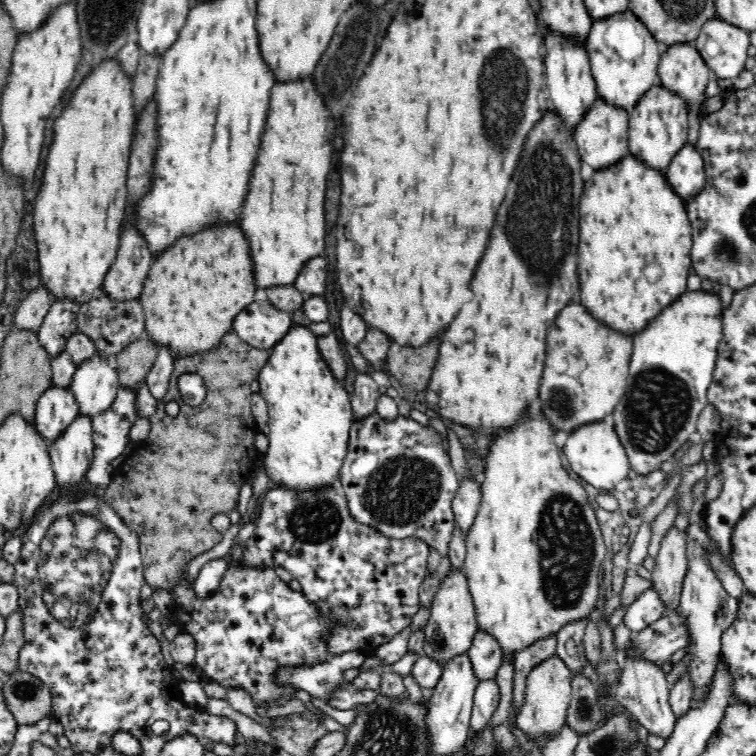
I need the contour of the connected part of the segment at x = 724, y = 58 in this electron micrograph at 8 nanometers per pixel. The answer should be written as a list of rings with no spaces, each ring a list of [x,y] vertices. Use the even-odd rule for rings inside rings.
[[[716,18],[709,20],[700,31],[698,38],[692,41],[692,47],[704,59],[706,66],[710,68],[716,78],[736,78],[744,66],[746,66],[746,53],[748,46],[751,45],[748,33],[740,28],[736,28],[722,20]]]

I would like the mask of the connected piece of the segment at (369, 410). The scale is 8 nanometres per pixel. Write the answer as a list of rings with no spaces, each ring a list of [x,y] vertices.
[[[358,374],[355,378],[355,389],[349,397],[355,420],[363,421],[376,414],[381,395],[372,376]]]

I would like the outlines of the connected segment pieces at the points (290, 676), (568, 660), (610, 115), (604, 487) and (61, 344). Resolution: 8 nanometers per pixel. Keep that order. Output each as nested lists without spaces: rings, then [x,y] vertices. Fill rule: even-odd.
[[[358,650],[346,651],[334,655],[328,664],[286,672],[280,681],[298,684],[298,687],[309,693],[310,696],[331,705],[344,686],[352,686],[352,682],[347,682],[344,678],[344,672],[360,670],[368,655]]]
[[[586,621],[567,624],[554,636],[556,639],[555,655],[566,664],[574,678],[584,676],[584,668],[588,664],[583,638]]]
[[[599,98],[594,103],[592,111],[585,116],[584,122],[577,128],[573,141],[580,160],[584,160],[594,170],[608,170],[628,154],[629,114],[606,106],[606,103]]]
[[[612,415],[600,423],[577,428],[563,446],[562,456],[568,460],[568,466],[574,474],[578,474],[586,484],[598,488],[600,492],[615,493],[622,489],[629,471],[629,461],[625,448],[622,446],[618,435],[614,433],[611,422]]]
[[[56,303],[48,311],[38,342],[50,360],[58,358],[67,347],[69,338],[78,334],[77,315],[79,308],[74,303]]]

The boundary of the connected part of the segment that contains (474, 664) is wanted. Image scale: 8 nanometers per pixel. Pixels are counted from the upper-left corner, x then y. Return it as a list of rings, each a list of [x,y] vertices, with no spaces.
[[[478,630],[468,650],[468,658],[473,675],[479,682],[495,680],[503,661],[502,648],[492,636],[484,634],[484,630]]]

